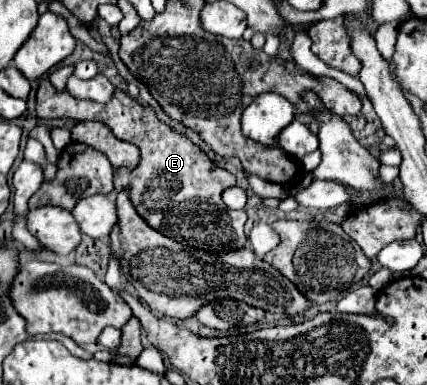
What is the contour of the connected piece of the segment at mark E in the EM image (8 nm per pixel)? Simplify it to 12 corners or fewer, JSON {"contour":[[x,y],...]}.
{"contour":[[42,80],[38,118],[104,122],[136,144],[114,170],[136,212],[200,250],[246,244],[216,166],[124,90],[108,104]]}

